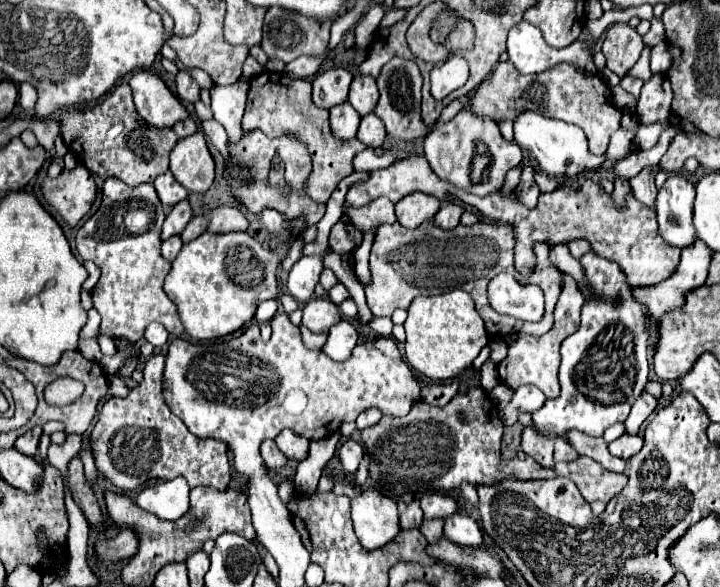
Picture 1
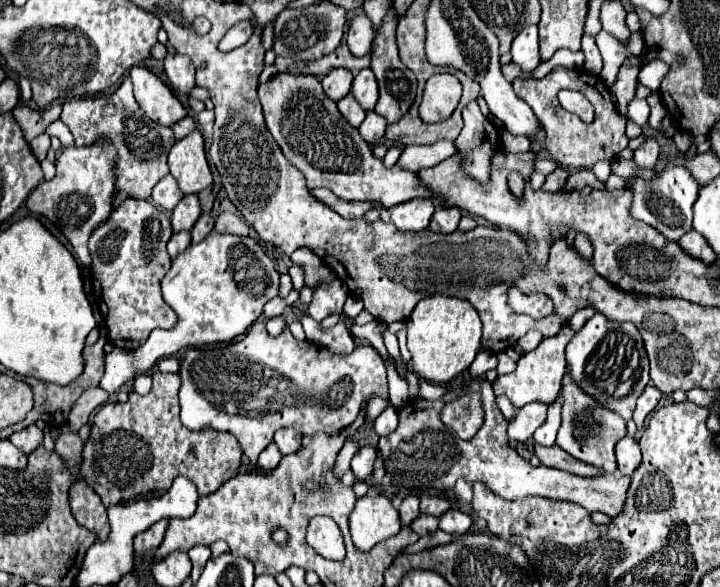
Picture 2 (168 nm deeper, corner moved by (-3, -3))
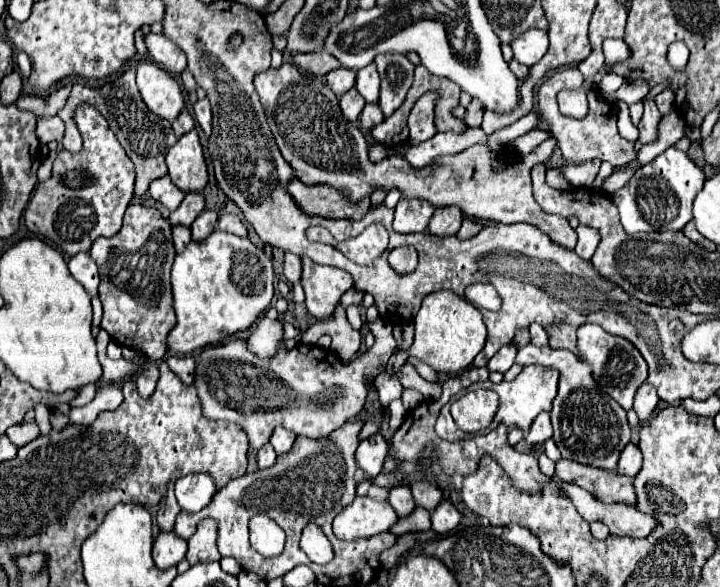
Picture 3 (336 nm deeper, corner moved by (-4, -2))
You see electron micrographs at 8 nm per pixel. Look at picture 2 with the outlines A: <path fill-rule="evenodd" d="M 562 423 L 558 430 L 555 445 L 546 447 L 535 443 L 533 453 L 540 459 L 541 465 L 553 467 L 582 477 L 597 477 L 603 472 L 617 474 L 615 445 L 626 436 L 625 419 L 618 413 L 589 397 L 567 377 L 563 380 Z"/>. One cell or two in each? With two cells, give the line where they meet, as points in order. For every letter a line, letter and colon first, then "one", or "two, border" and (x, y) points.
A: two, border (555, 445), (561, 447), (572, 456), (603, 471)

